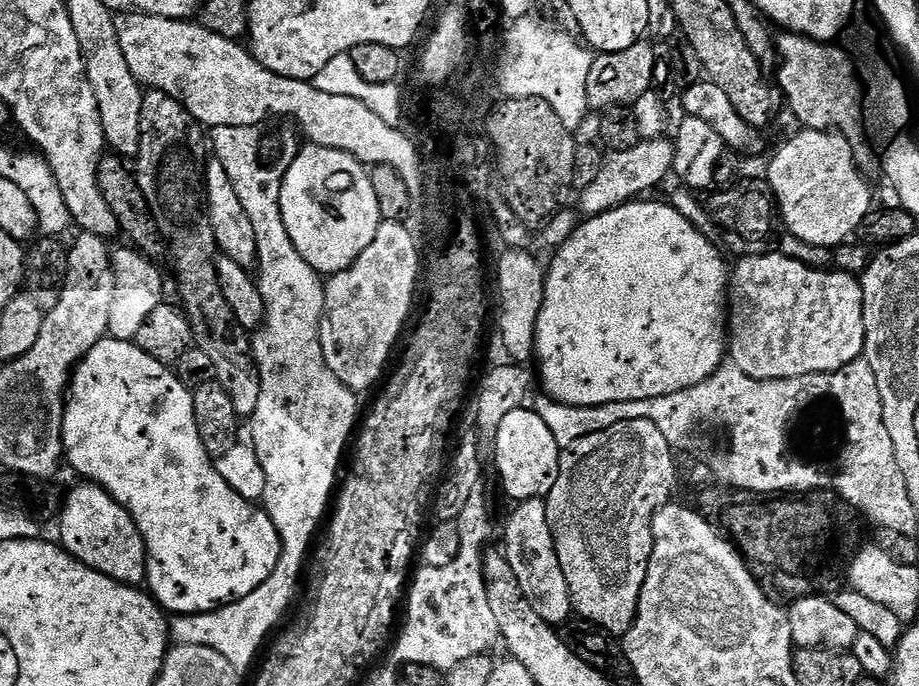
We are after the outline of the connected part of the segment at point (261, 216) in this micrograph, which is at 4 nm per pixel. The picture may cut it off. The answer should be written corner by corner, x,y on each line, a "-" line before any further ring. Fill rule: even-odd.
222,126
211,129
210,144
214,149
215,159
220,160
222,166
226,166
226,174
230,174
230,182
234,182
234,194
238,194
238,202
242,202
242,210
246,210
250,226
254,226
256,239
256,264
258,269
260,268
258,283
260,297
264,303
264,318
258,331
251,337
252,355
256,357
256,365
260,371
260,393
258,410
250,417
250,443
256,449
258,462
262,462
262,470
266,470
268,489
262,507
280,535
280,568
284,568
284,572
296,572
296,568
304,572
309,559
308,547
312,544
312,535
315,534
324,511
325,516
329,511
330,501
337,487
336,471
340,468
340,455
348,444
348,435
356,424
358,396
326,366
322,343
325,281
321,273
315,272
304,261
302,254
298,254
296,242
290,238
286,222
282,222
282,182
286,178
286,170
290,170
294,158
300,153
301,141
296,141
292,136
280,137
278,133
267,132
268,130
264,126

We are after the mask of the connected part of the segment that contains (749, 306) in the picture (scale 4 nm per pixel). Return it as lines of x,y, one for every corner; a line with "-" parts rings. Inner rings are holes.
775,252
769,256
745,256
735,261
734,267
730,272
730,360
738,369
742,370
744,376
749,376
755,380
785,380
786,378
798,378
806,375
822,375
824,372
838,372
841,368
847,366
850,362
861,359
864,354
864,290
860,286
859,279
851,272
842,272
839,270
825,270
822,268
809,268
808,265
798,262
794,258
786,258
780,253

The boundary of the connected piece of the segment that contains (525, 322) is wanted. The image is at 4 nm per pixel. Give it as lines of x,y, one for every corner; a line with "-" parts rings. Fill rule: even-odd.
507,249
498,262
498,292
502,316
498,324
503,348
510,354
509,359
518,364
529,363
535,355
535,338
538,314
544,301
543,265
533,253

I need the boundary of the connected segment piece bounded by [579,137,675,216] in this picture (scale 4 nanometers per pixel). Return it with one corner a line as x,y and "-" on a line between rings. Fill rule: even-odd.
667,137
652,140
641,140
634,147
624,151
613,149
609,151
602,164
598,177
581,191
580,204
585,215
596,215
608,212
621,204
629,203
643,195
644,190
650,190
658,185
672,172
675,143

